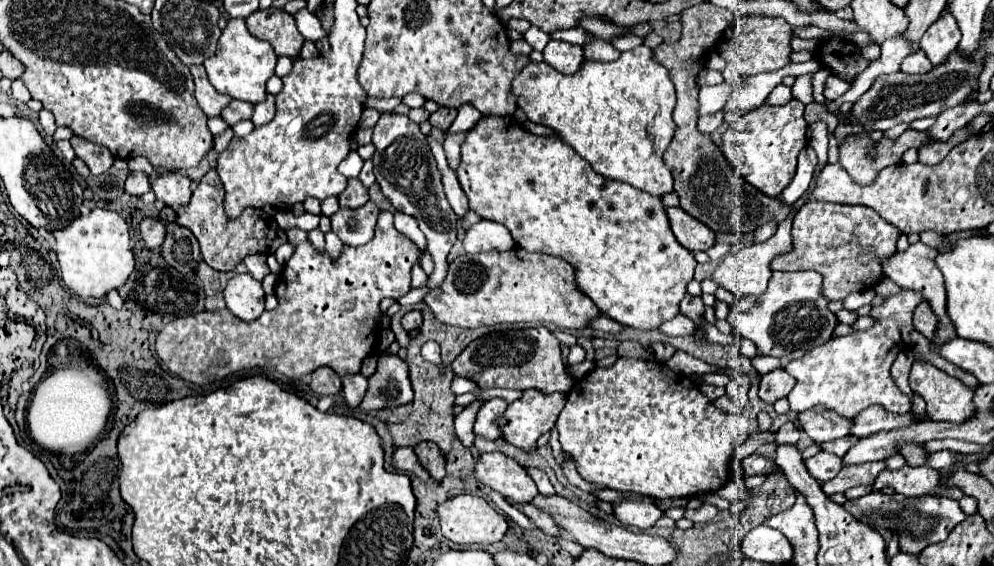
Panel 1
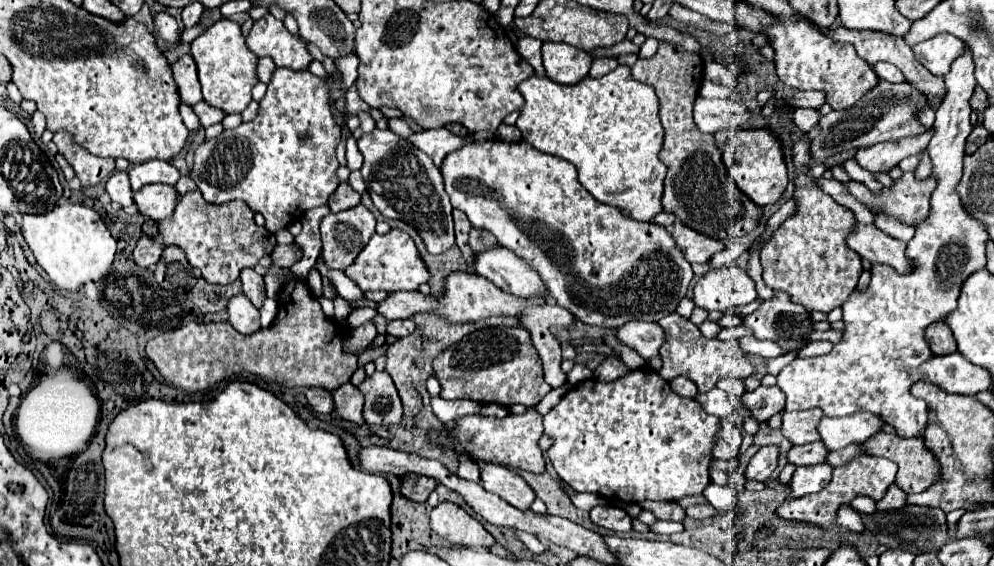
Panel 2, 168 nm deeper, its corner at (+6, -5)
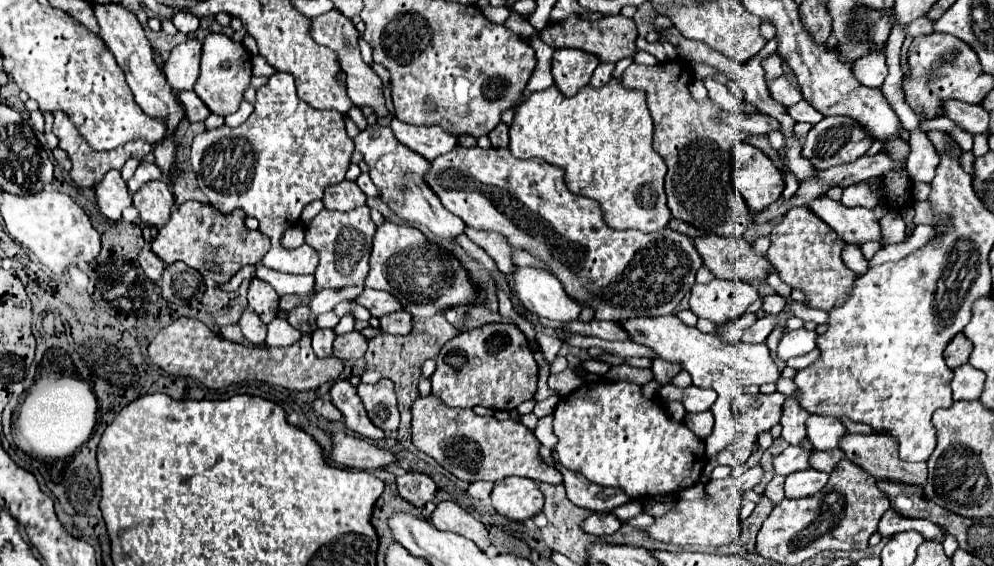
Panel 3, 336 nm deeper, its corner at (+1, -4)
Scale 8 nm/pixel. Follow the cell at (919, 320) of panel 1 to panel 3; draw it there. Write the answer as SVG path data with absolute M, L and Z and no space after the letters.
M960 332L960 334L956 334L956 336L950 340L950 344L948 344L946 350L944 350L946 364L952 366L952 370L954 370L954 368L958 368L958 366L962 366L962 364L968 362L970 352L972 352L970 340Z

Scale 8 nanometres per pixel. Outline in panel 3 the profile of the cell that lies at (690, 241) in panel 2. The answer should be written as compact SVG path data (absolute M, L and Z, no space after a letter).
M714 234L694 238L704 266L718 278L754 282L772 272L764 254L756 254L744 238L720 238Z

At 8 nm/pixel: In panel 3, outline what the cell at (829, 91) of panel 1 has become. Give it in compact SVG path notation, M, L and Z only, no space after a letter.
M784 76L778 78L778 80L772 80L768 82L768 88L770 88L770 94L776 102L780 102L782 106L794 106L796 102L802 100L802 92L798 88L794 88Z

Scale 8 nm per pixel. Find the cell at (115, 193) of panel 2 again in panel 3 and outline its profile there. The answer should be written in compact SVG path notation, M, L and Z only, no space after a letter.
M110 170L104 176L104 180L96 186L96 196L100 212L110 220L120 220L122 210L126 206L132 206L132 194L128 192L120 170Z

